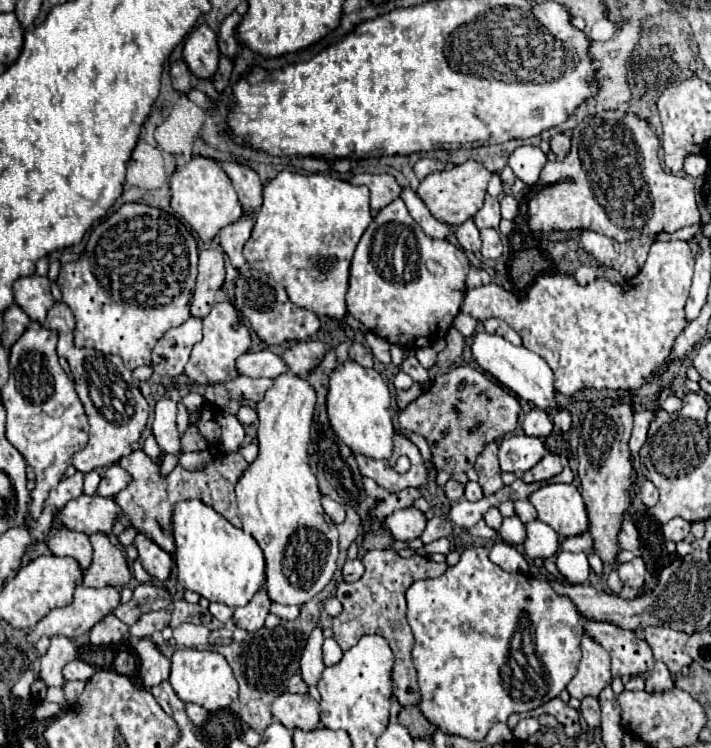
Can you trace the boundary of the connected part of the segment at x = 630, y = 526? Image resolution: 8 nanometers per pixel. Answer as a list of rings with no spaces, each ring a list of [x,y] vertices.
[[[624,519],[624,521],[622,521],[616,543],[618,543],[620,549],[628,549],[628,551],[632,551],[632,553],[638,553],[638,549],[640,549],[638,531],[636,531],[636,527],[634,527],[634,523],[632,523],[630,519]]]

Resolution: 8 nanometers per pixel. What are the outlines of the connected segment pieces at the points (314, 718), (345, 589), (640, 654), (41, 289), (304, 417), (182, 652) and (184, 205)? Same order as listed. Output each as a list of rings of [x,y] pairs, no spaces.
[[[282,693],[272,703],[272,715],[286,729],[312,731],[320,725],[320,705],[310,695],[292,695]]]
[[[372,549],[362,557],[362,565],[366,567],[366,571],[358,581],[354,581],[354,583],[340,581],[338,583],[336,597],[344,605],[344,611],[342,611],[342,615],[332,619],[334,639],[342,651],[348,651],[366,633],[386,637],[394,655],[396,655],[394,675],[392,675],[394,697],[398,699],[398,703],[402,707],[418,705],[420,703],[420,689],[418,689],[418,681],[416,681],[416,669],[412,663],[414,635],[412,635],[412,629],[410,629],[408,619],[406,619],[404,593],[410,587],[410,583],[414,583],[418,579],[442,575],[448,569],[448,565],[446,565],[446,561],[436,563],[436,561],[422,557],[422,555],[414,555],[410,559],[404,559],[394,549]]]
[[[586,621],[586,633],[594,635],[598,643],[612,657],[612,677],[636,677],[654,667],[654,655],[646,641],[638,639],[634,631],[614,627],[612,623]]]
[[[40,275],[20,277],[14,283],[14,301],[18,307],[22,307],[28,313],[32,321],[44,323],[46,313],[54,305],[48,277],[40,277]]]
[[[288,371],[274,381],[274,387],[256,403],[260,417],[260,455],[250,463],[236,485],[244,531],[254,535],[264,551],[264,589],[270,601],[284,605],[302,605],[318,595],[332,579],[338,559],[336,523],[326,517],[320,505],[322,493],[318,491],[316,475],[308,463],[314,405],[316,393],[306,379]]]
[[[176,649],[172,655],[172,671],[170,671],[170,685],[174,687],[176,695],[184,703],[198,703],[208,711],[216,711],[228,707],[238,697],[238,681],[224,659],[224,655],[214,651],[200,651],[200,649]]]
[[[194,157],[184,169],[176,171],[170,177],[170,191],[172,191],[170,207],[192,227],[192,231],[204,243],[210,243],[226,225],[242,217],[242,207],[238,203],[230,177],[224,173],[220,163],[214,159]]]

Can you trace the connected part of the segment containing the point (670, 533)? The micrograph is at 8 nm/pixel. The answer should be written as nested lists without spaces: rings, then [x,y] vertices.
[[[674,517],[674,519],[670,519],[668,523],[662,525],[662,533],[664,533],[664,537],[668,541],[678,543],[678,541],[686,539],[686,535],[690,533],[690,523],[684,521],[684,519],[680,519],[680,517]]]

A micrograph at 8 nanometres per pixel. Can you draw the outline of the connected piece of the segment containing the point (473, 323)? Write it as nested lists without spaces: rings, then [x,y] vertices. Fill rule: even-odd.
[[[460,313],[460,315],[454,319],[454,327],[456,327],[462,335],[472,335],[472,333],[476,331],[476,327],[478,327],[478,321],[476,321],[474,317],[470,317],[470,315]]]

